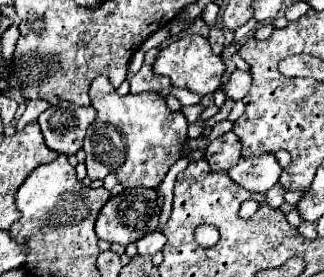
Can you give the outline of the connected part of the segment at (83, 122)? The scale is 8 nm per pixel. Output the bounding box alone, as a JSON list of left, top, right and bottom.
[39,101,95,157]

